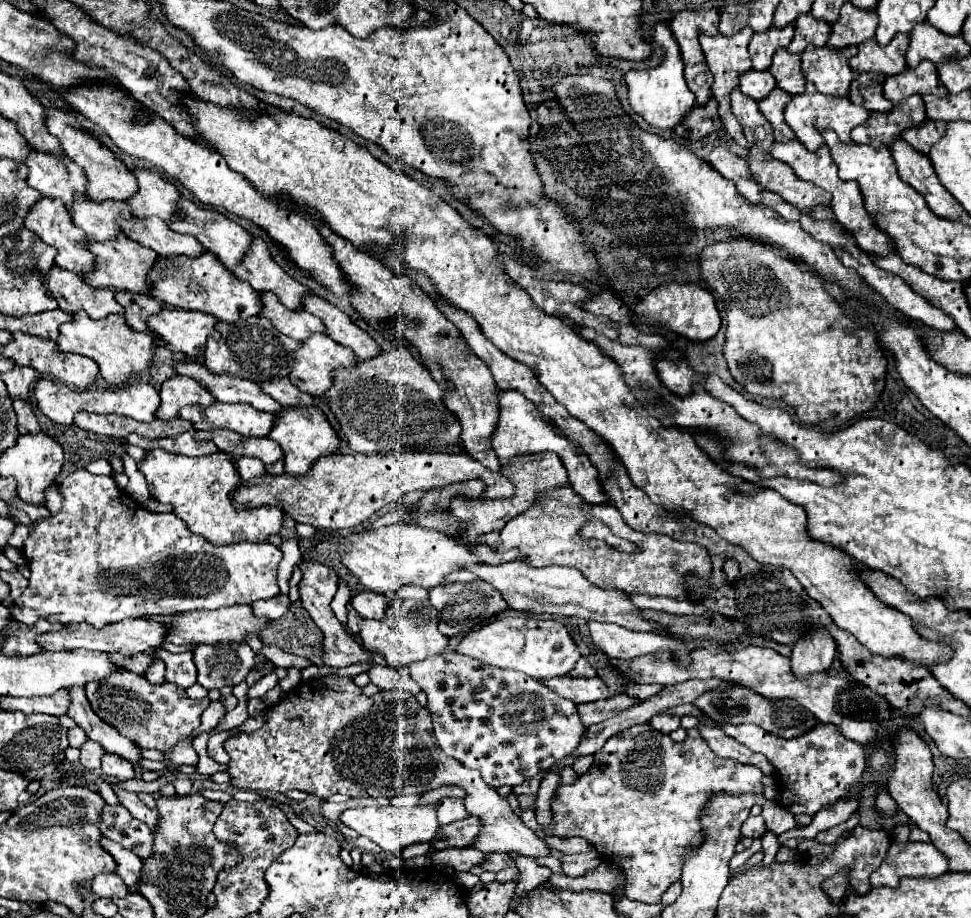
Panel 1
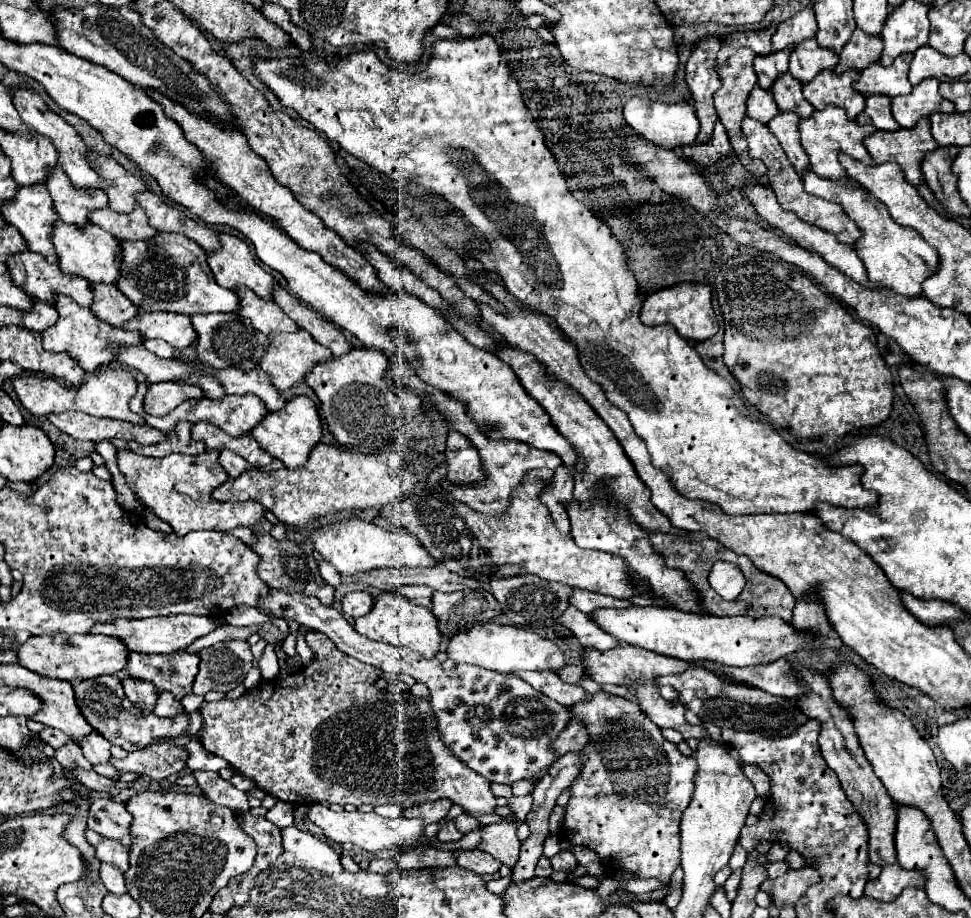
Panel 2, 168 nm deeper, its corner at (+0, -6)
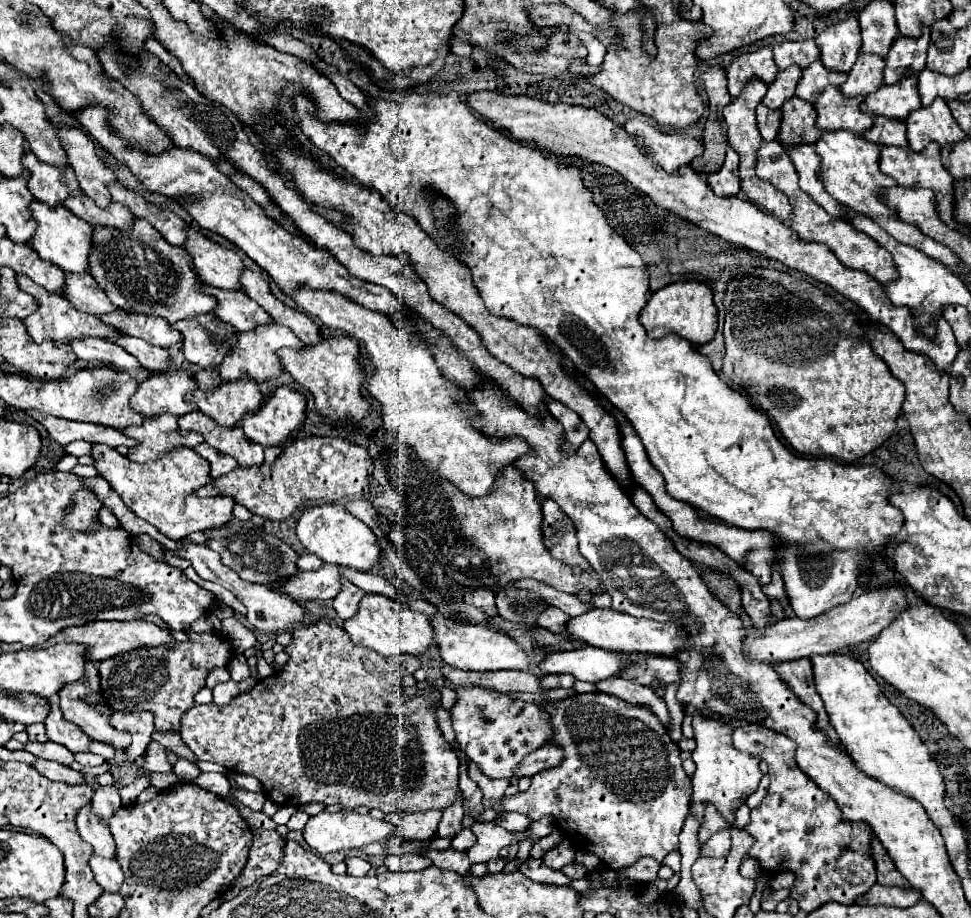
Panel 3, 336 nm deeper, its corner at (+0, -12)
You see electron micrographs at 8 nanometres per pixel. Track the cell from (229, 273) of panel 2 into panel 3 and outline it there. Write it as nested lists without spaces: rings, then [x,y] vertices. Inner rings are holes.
[[[187,228],[187,240],[181,244],[181,248],[185,248],[191,254],[193,270],[201,282],[223,290],[241,288],[239,278],[243,264],[233,250],[227,250],[217,242],[211,242],[195,228]]]

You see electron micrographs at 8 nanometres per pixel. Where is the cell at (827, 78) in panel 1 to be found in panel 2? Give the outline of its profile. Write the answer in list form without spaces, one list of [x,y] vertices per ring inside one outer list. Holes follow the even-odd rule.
[[[849,68],[845,70],[843,74],[835,74],[833,70],[821,70],[813,80],[809,82],[803,82],[803,96],[815,106],[815,108],[823,108],[825,104],[837,104],[837,106],[843,106],[847,110],[847,116],[853,120],[861,108],[865,108],[865,96],[861,96],[861,92],[857,92],[853,88],[853,82],[857,80],[859,72]]]

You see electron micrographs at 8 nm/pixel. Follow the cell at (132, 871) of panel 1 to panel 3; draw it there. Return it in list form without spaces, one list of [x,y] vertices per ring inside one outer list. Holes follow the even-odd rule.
[[[85,804],[77,812],[75,824],[77,824],[79,836],[93,846],[93,852],[95,854],[101,854],[105,858],[113,858],[115,856],[113,836],[109,834],[109,828],[101,822],[101,818],[97,814],[93,814],[91,804]]]

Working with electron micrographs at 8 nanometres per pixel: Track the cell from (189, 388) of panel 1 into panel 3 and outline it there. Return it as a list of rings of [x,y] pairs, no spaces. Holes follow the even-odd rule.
[[[183,368],[155,372],[147,380],[139,382],[137,392],[131,396],[131,406],[145,418],[153,418],[163,412],[181,416],[185,412],[197,410],[193,402],[187,402],[187,394],[195,388],[197,382]]]

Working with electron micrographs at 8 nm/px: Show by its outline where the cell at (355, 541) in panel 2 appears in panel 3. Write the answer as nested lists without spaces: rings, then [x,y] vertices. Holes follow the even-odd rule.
[[[319,504],[305,508],[297,518],[297,538],[309,552],[319,556],[327,564],[369,570],[381,558],[375,534],[361,520],[349,514],[341,504]]]

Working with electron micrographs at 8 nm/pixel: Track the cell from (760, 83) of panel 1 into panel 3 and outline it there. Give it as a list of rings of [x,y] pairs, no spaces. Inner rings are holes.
[[[757,106],[757,124],[761,130],[761,136],[765,142],[771,142],[777,138],[777,132],[781,128],[781,110],[769,110],[767,106]]]

